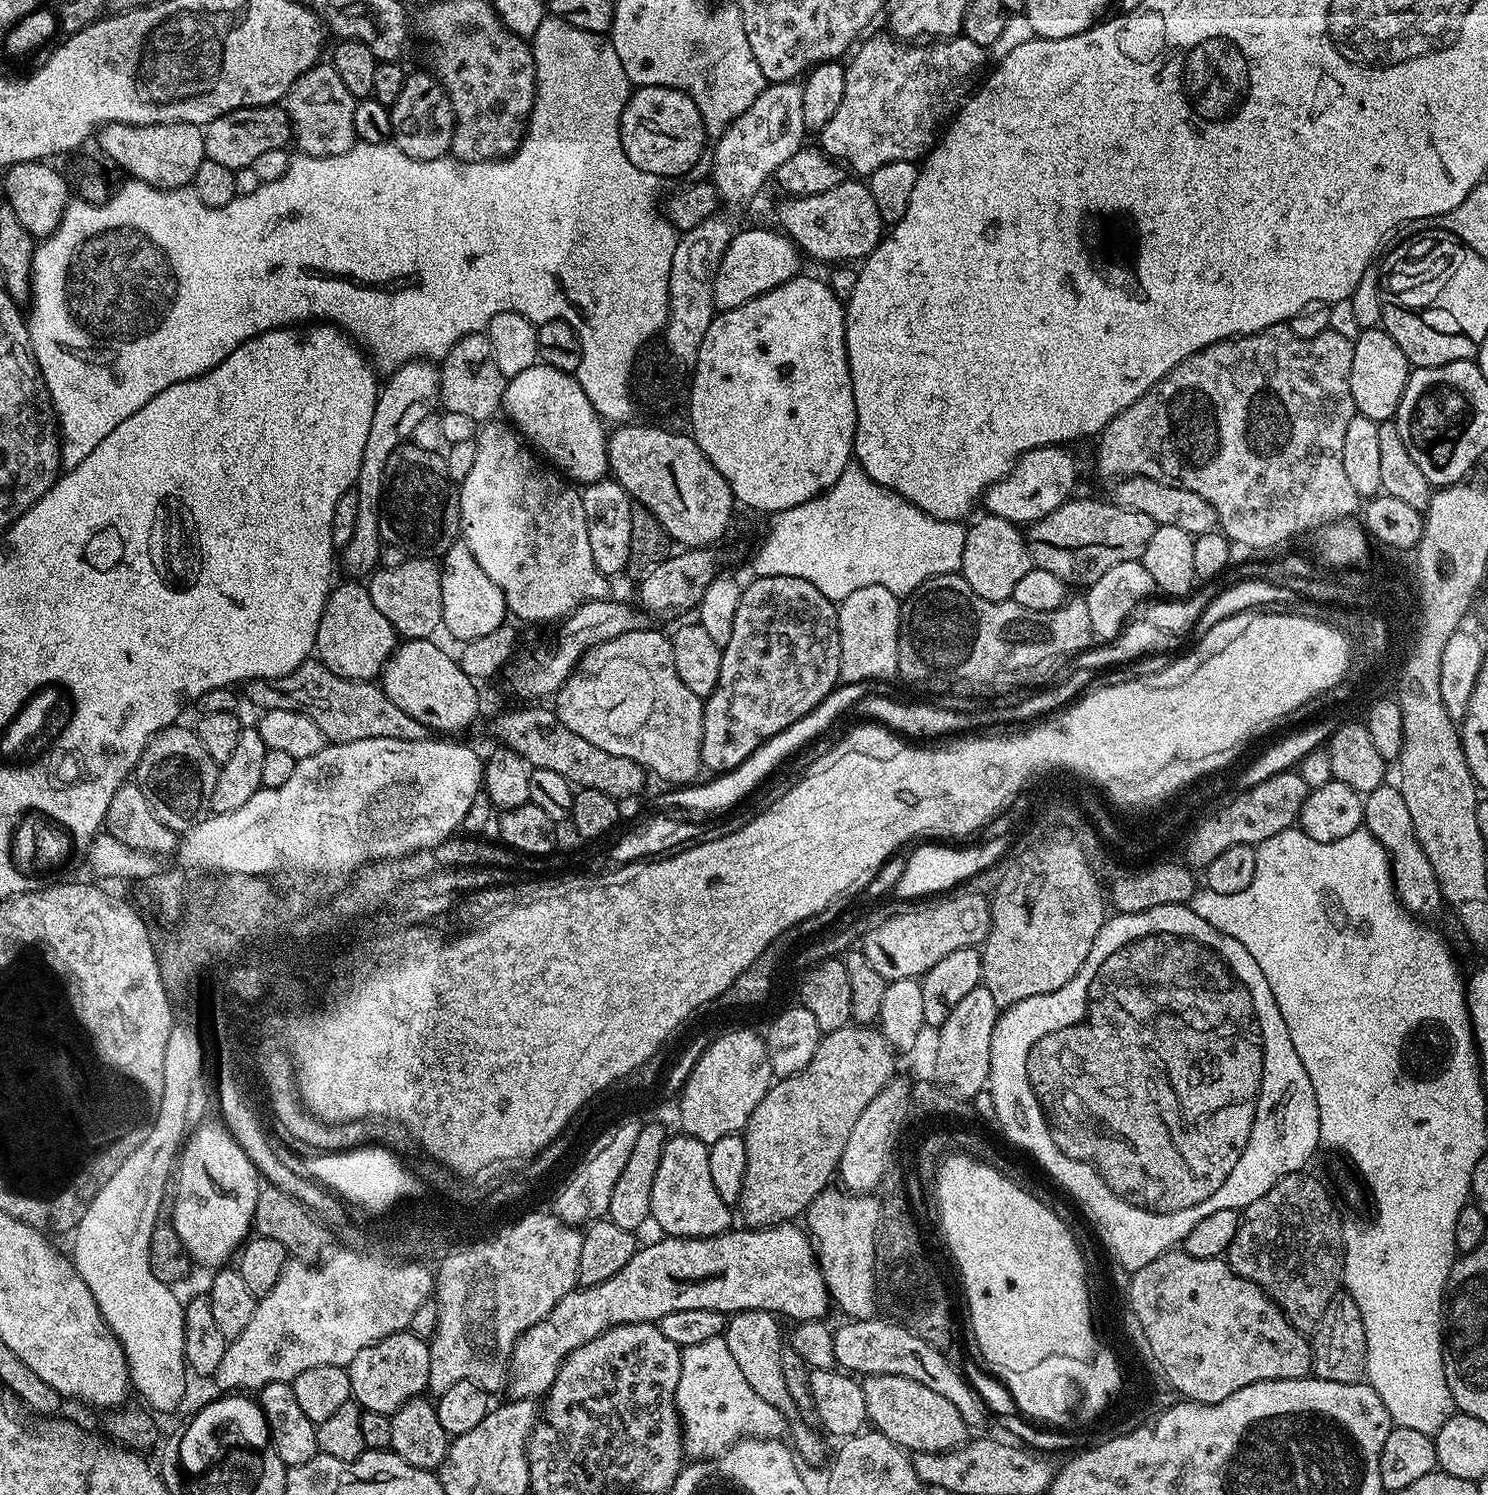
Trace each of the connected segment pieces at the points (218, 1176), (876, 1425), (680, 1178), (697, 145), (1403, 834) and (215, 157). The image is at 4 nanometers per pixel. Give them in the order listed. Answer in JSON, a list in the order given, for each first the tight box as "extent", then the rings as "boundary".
[{"extent":[170,1122,262,1270],"boundary":[[[223,1122],[204,1124],[196,1133],[194,1132],[185,1139],[178,1157],[178,1175],[174,1180],[176,1201],[172,1204],[170,1223],[178,1236],[182,1238],[189,1257],[195,1263],[197,1260],[198,1263],[205,1264],[208,1270],[216,1270],[227,1265],[231,1261],[228,1259],[231,1256],[233,1259],[240,1252],[242,1245],[253,1231],[262,1177],[259,1170],[255,1168],[254,1162],[246,1156],[246,1151],[242,1150],[242,1146],[238,1144]]]},{"extent":[862,1374,969,1454],"boundary":[[[898,1374],[865,1376],[862,1383],[871,1427],[890,1438],[890,1442],[899,1448],[912,1454],[951,1452],[969,1439],[968,1424],[962,1414],[958,1414],[954,1402],[950,1402],[950,1398],[942,1398],[942,1394],[930,1390],[930,1386],[922,1386],[922,1382],[914,1382]]]},{"extent":[651,1134,733,1236],"boundary":[[[677,1134],[664,1142],[662,1162],[654,1178],[651,1219],[664,1236],[717,1236],[733,1227],[733,1209],[718,1194],[714,1178],[710,1178],[709,1145],[698,1138]]]},{"extent":[620,87,706,178],"boundary":[[[637,87],[620,115],[622,150],[638,170],[661,178],[688,171],[704,150],[706,133],[694,102],[680,88]]]},{"extent":[1363,783,1442,918],"boundary":[[[1391,783],[1381,784],[1378,790],[1367,793],[1364,802],[1363,827],[1368,829],[1374,838],[1388,852],[1392,861],[1392,874],[1396,881],[1396,894],[1400,903],[1417,918],[1428,918],[1442,908],[1440,887],[1434,878],[1434,870],[1422,854],[1422,846],[1418,846],[1418,838],[1414,834],[1414,822],[1410,822],[1410,810],[1406,810],[1406,801],[1402,798],[1399,787]]]},{"extent":[204,104,293,169],"boundary":[[[275,104],[266,106],[250,106],[230,110],[230,114],[222,114],[214,118],[204,128],[204,155],[209,160],[218,162],[230,169],[251,168],[252,164],[266,150],[287,149],[293,139],[292,120],[283,107]]]}]

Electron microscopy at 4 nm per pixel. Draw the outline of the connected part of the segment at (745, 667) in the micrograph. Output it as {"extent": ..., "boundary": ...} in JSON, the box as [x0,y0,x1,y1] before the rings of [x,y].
{"extent":[700,576,842,773],"boundary":[[[756,576],[743,585],[734,630],[722,645],[716,689],[704,700],[700,762],[709,773],[734,770],[768,739],[818,707],[837,687],[842,658],[837,611],[834,601],[818,586],[810,586],[806,578]]]}

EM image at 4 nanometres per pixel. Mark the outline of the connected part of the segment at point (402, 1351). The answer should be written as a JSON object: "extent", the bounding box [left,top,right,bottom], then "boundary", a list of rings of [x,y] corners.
{"extent":[346,1330,430,1414],"boundary":[[[410,1330],[395,1332],[374,1346],[366,1346],[366,1350],[358,1350],[357,1356],[346,1367],[352,1399],[361,1409],[391,1414],[427,1389],[430,1378],[428,1344],[419,1340]]]}

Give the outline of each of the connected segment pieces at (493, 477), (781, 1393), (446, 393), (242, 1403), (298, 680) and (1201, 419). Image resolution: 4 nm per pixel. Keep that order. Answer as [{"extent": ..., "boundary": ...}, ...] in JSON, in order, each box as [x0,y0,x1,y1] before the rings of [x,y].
[{"extent":[458,423,610,624],"boundary":[[[485,423],[477,431],[474,467],[458,484],[462,543],[470,546],[474,562],[478,562],[478,566],[486,570],[490,582],[502,590],[508,611],[513,617],[517,616],[517,621],[529,620],[532,624],[544,624],[547,620],[559,622],[587,600],[605,599],[609,595],[610,580],[600,573],[598,566],[594,566],[588,519],[580,492],[563,475],[553,471],[525,443],[511,423],[496,423]]]},{"extent":[722,1310,825,1465],"boundary":[[[758,1310],[737,1312],[727,1321],[722,1338],[730,1346],[730,1354],[734,1354],[734,1360],[738,1362],[738,1370],[742,1370],[742,1374],[745,1376],[746,1382],[750,1382],[750,1386],[754,1386],[754,1394],[758,1394],[758,1398],[762,1398],[762,1402],[770,1402],[770,1406],[774,1406],[776,1410],[784,1415],[785,1421],[791,1422],[790,1436],[792,1432],[792,1440],[790,1439],[790,1444],[791,1447],[798,1453],[799,1459],[803,1461],[805,1465],[807,1465],[806,1463],[820,1464],[824,1460],[825,1437],[821,1435],[815,1427],[812,1429],[811,1426],[804,1420],[796,1420],[792,1424],[792,1419],[795,1418],[796,1412],[798,1413],[798,1405],[792,1396],[790,1386],[786,1382],[786,1370],[784,1369],[786,1336],[785,1333],[784,1336],[780,1333],[779,1323],[781,1324],[781,1321],[770,1312],[759,1312]]]},{"extent":[439,332,506,422],"boundary":[[[475,332],[463,336],[454,342],[452,349],[439,361],[440,369],[440,404],[444,412],[466,414],[478,422],[488,422],[495,412],[501,411],[504,403],[506,378],[494,362],[494,350],[484,332]]]},{"extent":[178,1394,271,1475],"boundary":[[[224,1394],[224,1397],[208,1403],[185,1428],[181,1438],[178,1438],[180,1463],[185,1471],[191,1475],[200,1474],[218,1463],[230,1450],[234,1448],[262,1448],[269,1445],[271,1436],[269,1424],[266,1422],[265,1412],[262,1410],[259,1401],[246,1397],[246,1394]]]},{"extent":[243,658,430,744],"boundary":[[[316,658],[305,660],[282,678],[249,680],[243,685],[243,691],[250,703],[257,704],[257,709],[294,710],[306,714],[306,718],[314,718],[326,740],[333,744],[358,742],[362,738],[427,740],[430,736],[430,730],[418,718],[410,718],[406,710],[386,698],[383,687],[367,680],[342,678]]]},{"extent":[1096,324,1362,548],"boundary":[[[1275,324],[1261,332],[1249,336],[1238,336],[1234,340],[1223,340],[1206,346],[1200,352],[1188,356],[1174,370],[1170,370],[1158,383],[1150,386],[1138,402],[1126,406],[1108,423],[1098,437],[1100,445],[1096,448],[1096,468],[1104,476],[1127,478],[1130,476],[1148,476],[1166,484],[1175,484],[1201,498],[1206,498],[1216,511],[1216,522],[1219,531],[1223,532],[1233,545],[1244,548],[1276,548],[1303,532],[1319,530],[1325,524],[1348,518],[1352,511],[1359,509],[1362,497],[1350,486],[1346,479],[1346,470],[1342,467],[1342,446],[1346,439],[1346,430],[1350,418],[1357,416],[1354,398],[1350,394],[1350,362],[1354,362],[1353,341],[1342,338],[1334,331],[1318,334],[1318,338],[1298,338],[1287,324]]]}]

